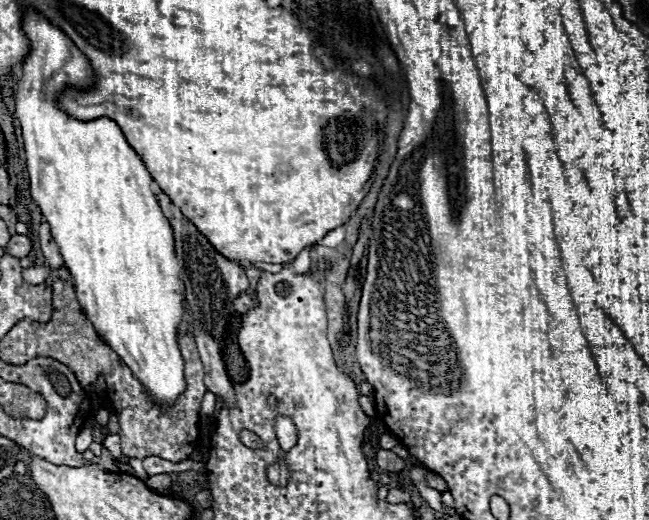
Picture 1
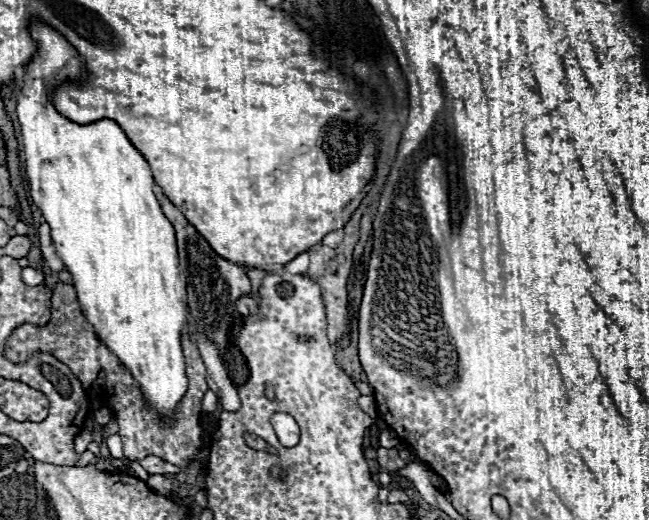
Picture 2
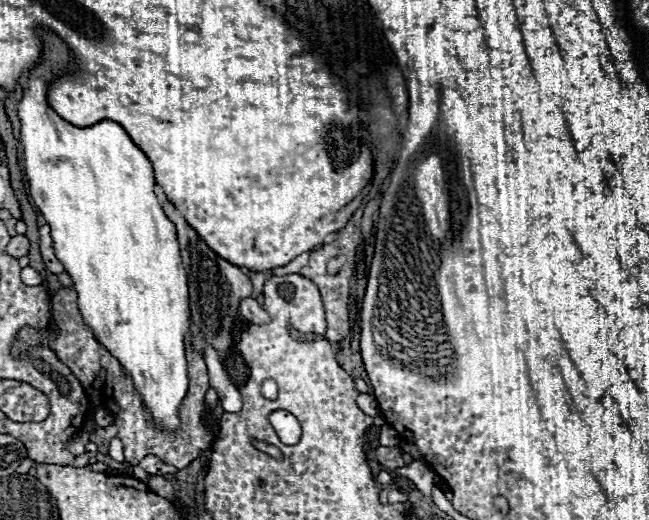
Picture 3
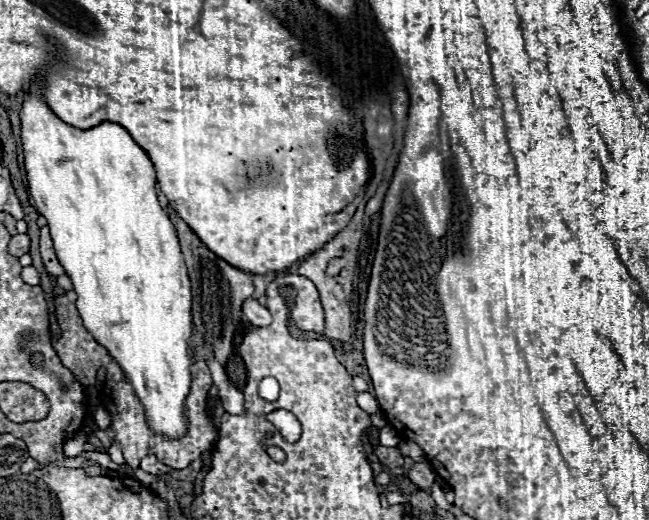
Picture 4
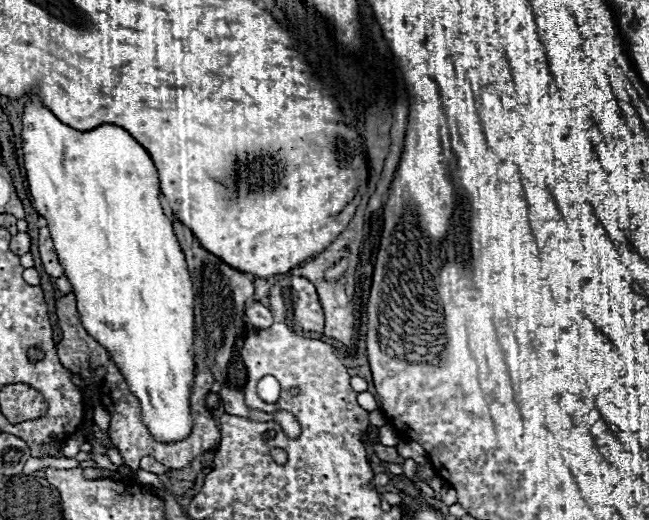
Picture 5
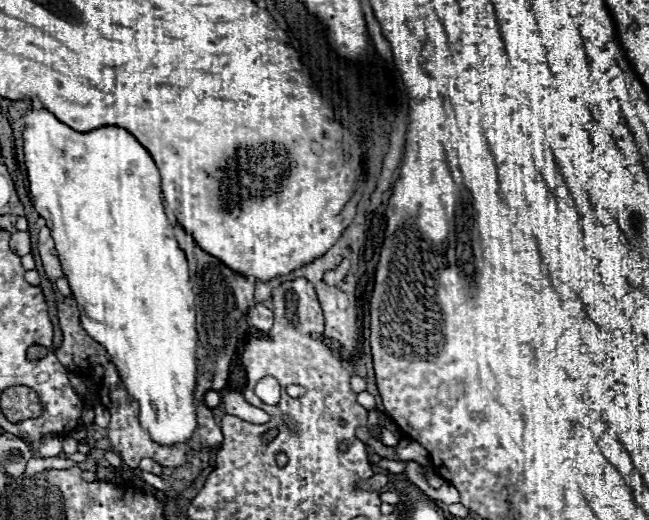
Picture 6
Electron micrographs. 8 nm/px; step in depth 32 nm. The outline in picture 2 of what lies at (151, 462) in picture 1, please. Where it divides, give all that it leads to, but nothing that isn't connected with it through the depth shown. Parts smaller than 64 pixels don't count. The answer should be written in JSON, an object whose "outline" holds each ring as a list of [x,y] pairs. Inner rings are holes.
{"outline":[[[148,456],[148,458],[140,460],[140,464],[148,474],[178,474],[182,470],[182,468],[172,466],[172,464],[164,462],[164,460],[156,458],[156,456]]]}

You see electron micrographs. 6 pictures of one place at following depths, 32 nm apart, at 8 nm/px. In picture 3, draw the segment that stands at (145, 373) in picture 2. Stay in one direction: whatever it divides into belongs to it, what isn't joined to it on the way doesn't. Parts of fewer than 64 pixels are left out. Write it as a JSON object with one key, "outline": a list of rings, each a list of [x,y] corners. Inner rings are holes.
{"outline":[[[44,32],[40,38],[44,40],[44,58],[30,72],[28,86],[18,106],[30,196],[52,228],[56,256],[74,282],[74,290],[78,292],[78,308],[84,322],[92,328],[94,338],[106,346],[128,372],[156,428],[172,434],[182,426],[180,406],[190,384],[184,346],[190,330],[190,294],[188,276],[176,240],[176,228],[156,200],[156,180],[150,160],[120,124],[104,120],[88,128],[78,128],[64,122],[50,108],[46,88],[54,74],[64,72],[70,66],[72,56],[64,42],[60,42],[54,34]]]}

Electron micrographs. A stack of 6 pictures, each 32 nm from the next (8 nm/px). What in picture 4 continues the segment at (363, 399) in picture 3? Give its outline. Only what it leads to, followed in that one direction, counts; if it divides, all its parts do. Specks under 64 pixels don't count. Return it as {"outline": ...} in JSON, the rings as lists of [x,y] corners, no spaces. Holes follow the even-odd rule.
{"outline":[[[360,392],[360,394],[358,394],[358,406],[360,406],[364,412],[368,412],[368,414],[380,412],[380,406],[378,406],[376,398],[374,398],[372,394],[368,394],[368,392]]]}

